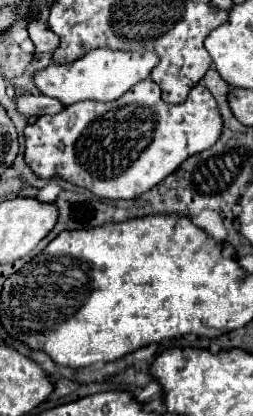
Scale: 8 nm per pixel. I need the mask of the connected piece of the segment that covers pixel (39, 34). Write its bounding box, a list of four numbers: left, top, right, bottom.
[27,19,59,53]

